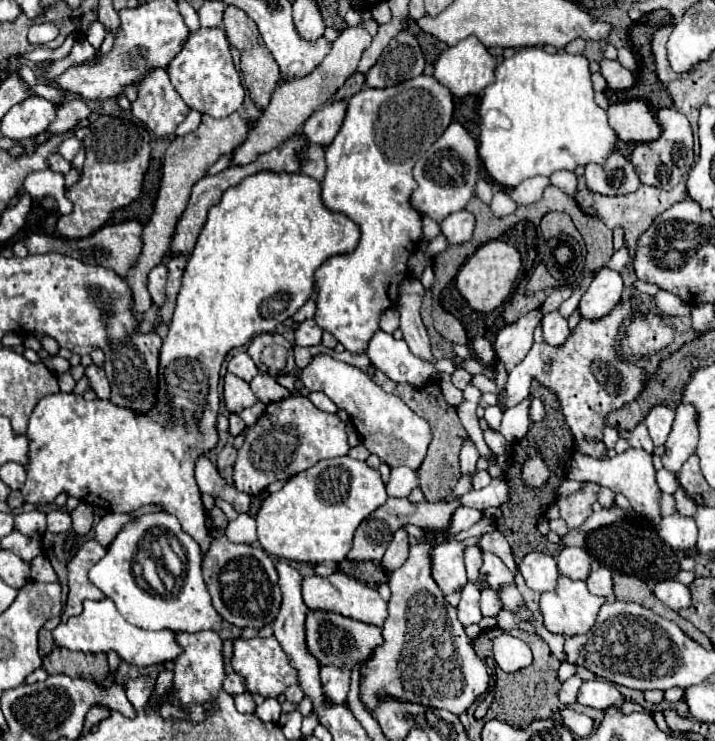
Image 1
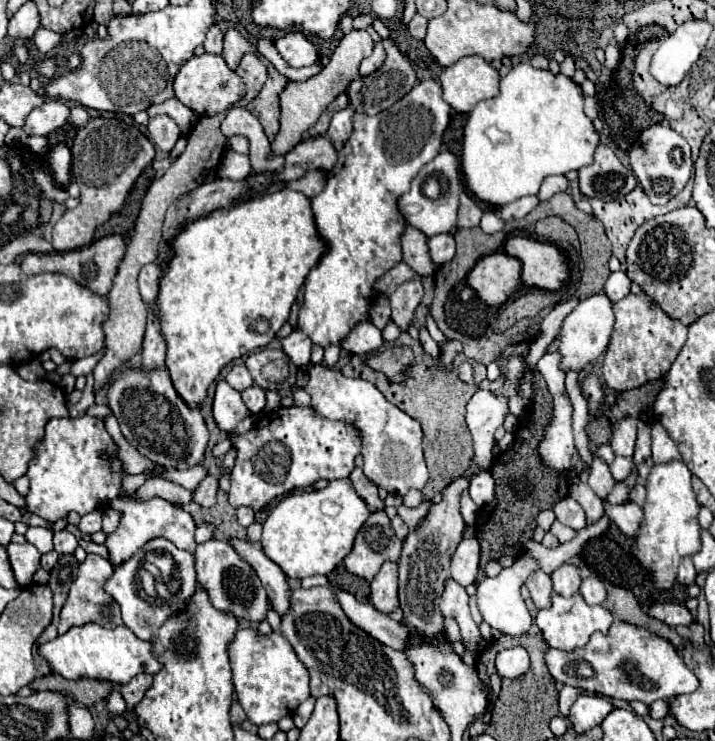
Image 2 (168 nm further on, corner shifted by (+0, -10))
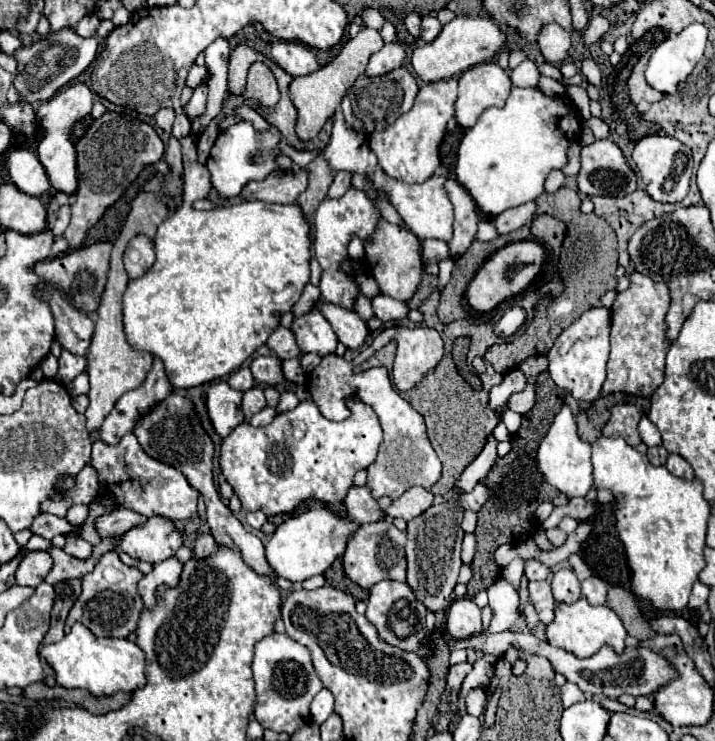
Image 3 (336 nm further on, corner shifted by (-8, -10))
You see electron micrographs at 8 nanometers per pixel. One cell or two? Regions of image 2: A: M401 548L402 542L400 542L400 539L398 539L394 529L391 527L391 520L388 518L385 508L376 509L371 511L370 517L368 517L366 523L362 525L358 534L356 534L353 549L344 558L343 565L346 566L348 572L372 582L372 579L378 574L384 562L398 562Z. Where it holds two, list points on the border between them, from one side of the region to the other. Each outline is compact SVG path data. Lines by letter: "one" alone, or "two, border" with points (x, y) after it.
A: one

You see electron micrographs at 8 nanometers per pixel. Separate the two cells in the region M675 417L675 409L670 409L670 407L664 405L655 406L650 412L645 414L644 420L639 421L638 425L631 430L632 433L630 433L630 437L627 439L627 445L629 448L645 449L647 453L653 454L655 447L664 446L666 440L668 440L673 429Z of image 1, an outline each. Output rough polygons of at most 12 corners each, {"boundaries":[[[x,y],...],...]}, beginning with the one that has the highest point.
{"boundaries":[[[658,405],[644,424],[655,447],[670,436],[676,411]],[[644,421],[627,439],[629,448],[645,449],[653,454],[654,444]]]}

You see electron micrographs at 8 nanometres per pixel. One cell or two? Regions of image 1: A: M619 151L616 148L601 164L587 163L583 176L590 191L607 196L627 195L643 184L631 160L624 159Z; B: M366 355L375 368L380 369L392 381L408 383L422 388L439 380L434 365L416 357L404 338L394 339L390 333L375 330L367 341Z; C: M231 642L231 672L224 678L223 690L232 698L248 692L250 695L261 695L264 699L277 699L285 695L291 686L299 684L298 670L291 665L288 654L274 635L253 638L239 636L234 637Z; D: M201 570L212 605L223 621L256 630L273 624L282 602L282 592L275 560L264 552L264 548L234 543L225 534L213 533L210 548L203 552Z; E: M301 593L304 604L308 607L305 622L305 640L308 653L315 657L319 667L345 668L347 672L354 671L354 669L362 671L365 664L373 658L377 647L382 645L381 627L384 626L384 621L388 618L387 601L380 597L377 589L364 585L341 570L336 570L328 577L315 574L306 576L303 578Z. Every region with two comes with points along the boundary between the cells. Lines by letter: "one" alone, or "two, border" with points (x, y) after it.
A: one
B: one
C: two, border (231, 672), (235, 672), (241, 678), (246, 691)
D: one
E: two, border (308, 609), (332, 610), (361, 622), (368, 622), (380, 627)

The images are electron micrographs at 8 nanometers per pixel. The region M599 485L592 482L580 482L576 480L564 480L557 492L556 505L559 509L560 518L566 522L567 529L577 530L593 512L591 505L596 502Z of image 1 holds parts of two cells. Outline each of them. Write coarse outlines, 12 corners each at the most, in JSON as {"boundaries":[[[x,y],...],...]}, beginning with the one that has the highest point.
{"boundaries":[[[564,480],[557,496],[567,497],[580,491],[585,482]],[[599,485],[559,496],[567,529],[577,530],[593,512]]]}

